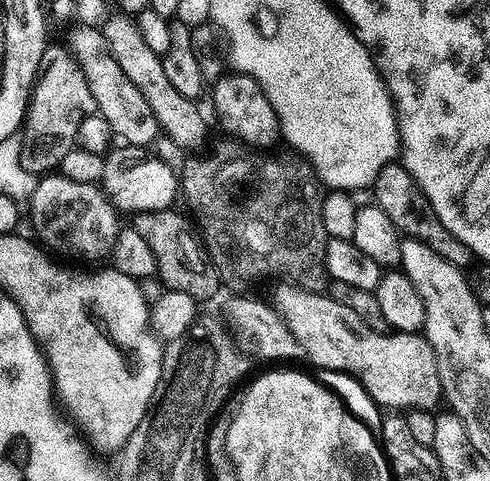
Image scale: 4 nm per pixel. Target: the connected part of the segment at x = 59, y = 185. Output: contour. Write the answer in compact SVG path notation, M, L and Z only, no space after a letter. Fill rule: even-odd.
M48 173L36 182L29 206L34 238L52 256L67 261L84 259L87 265L98 264L95 263L98 259L106 260L110 256L121 230L121 215L102 186L73 181L62 173Z

